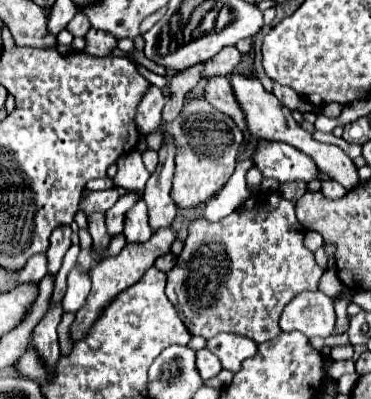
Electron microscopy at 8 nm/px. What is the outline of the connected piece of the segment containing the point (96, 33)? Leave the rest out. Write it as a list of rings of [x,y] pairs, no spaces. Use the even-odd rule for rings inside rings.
[[[90,29],[86,33],[86,47],[84,47],[84,53],[86,55],[92,55],[92,57],[106,57],[106,55],[112,55],[112,51],[116,49],[116,43],[118,39],[108,33],[108,31],[100,31],[100,29]]]

